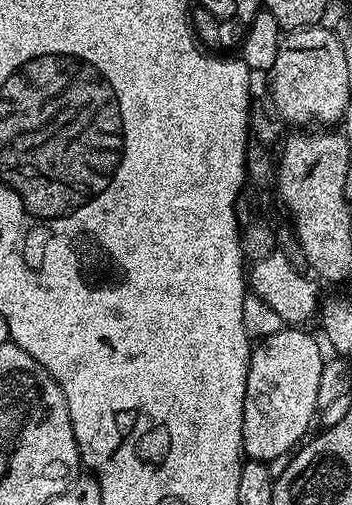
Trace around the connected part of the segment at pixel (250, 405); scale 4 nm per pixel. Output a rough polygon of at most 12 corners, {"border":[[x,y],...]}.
{"border":[[282,328],[248,360],[244,456],[309,435],[325,353]]}

